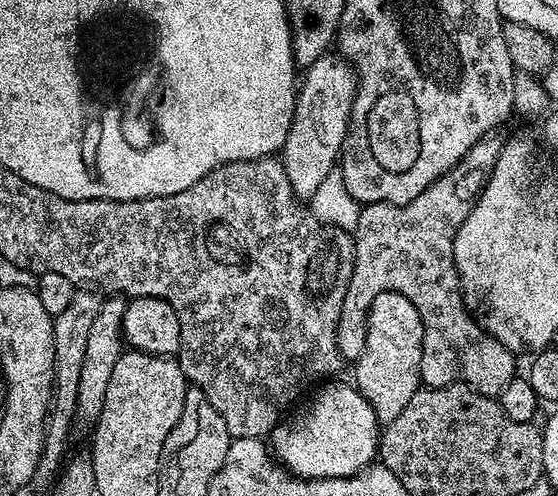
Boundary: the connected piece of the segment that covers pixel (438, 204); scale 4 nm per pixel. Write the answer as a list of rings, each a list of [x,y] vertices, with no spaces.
[[[490,135],[484,137],[479,143],[475,143],[475,147],[468,153],[461,163],[455,168],[450,169],[437,181],[432,181],[427,187],[427,191],[423,191],[421,195],[415,199],[411,199],[411,203],[406,205],[392,205],[384,201],[383,203],[375,203],[374,205],[364,206],[359,215],[359,223],[356,229],[352,230],[353,238],[353,270],[351,271],[351,279],[347,283],[347,295],[343,295],[343,311],[339,311],[339,327],[335,333],[335,343],[341,352],[341,360],[345,363],[355,363],[359,359],[359,355],[363,355],[363,343],[367,339],[367,315],[371,303],[375,299],[375,295],[379,295],[383,291],[395,291],[407,295],[407,299],[411,299],[411,303],[415,303],[415,307],[421,316],[423,323],[423,359],[421,360],[421,379],[422,382],[430,389],[438,389],[439,387],[447,387],[448,385],[456,385],[458,383],[469,385],[473,389],[478,389],[483,395],[488,397],[500,398],[503,387],[507,387],[507,383],[511,383],[511,379],[518,372],[515,362],[515,355],[507,347],[503,347],[503,343],[499,343],[499,339],[495,339],[484,329],[478,321],[473,317],[468,305],[465,303],[465,295],[461,291],[461,280],[457,274],[455,267],[455,259],[453,258],[453,244],[455,243],[455,235],[459,231],[459,227],[463,227],[463,219],[467,219],[469,212],[475,207],[477,197],[485,190],[485,184],[489,181],[489,172],[495,167],[497,156],[501,150],[502,142],[496,141],[496,136]]]

